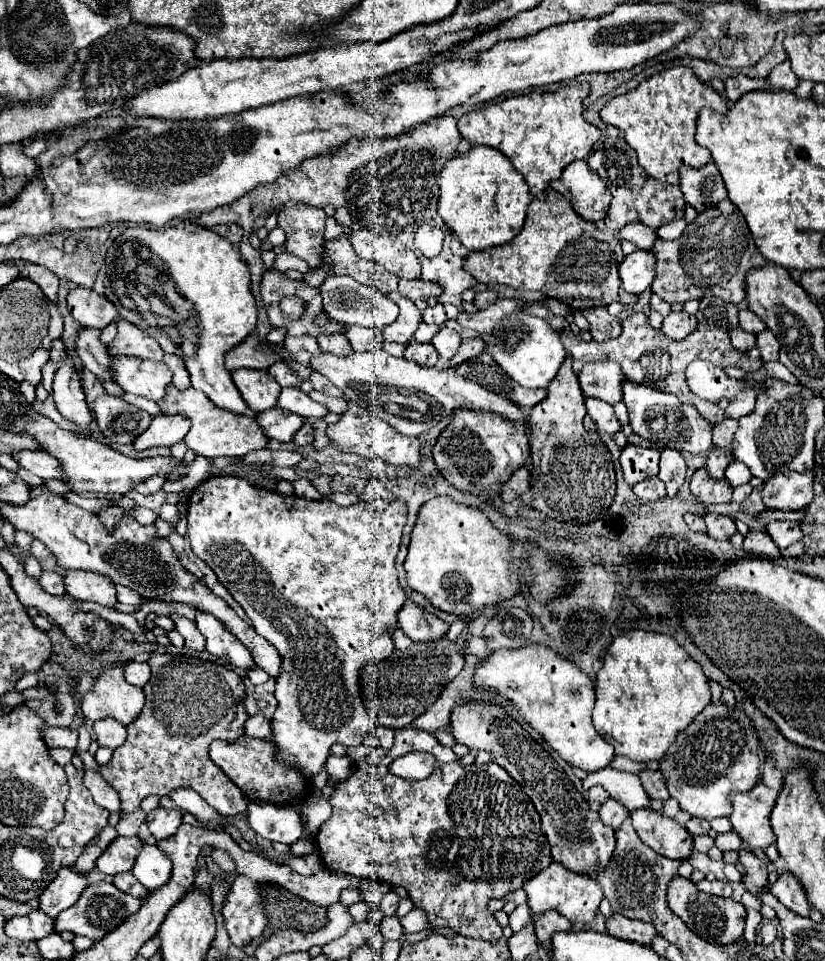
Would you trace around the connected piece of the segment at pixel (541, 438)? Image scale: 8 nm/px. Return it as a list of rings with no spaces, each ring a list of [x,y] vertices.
[[[571,357],[565,359],[563,367],[559,369],[559,375],[551,381],[551,385],[547,387],[547,391],[549,391],[549,393],[547,393],[547,399],[541,401],[539,405],[535,405],[535,407],[529,411],[529,417],[527,417],[529,429],[531,429],[531,439],[529,439],[529,445],[531,445],[531,489],[529,489],[521,499],[523,499],[525,505],[531,505],[533,509],[543,511],[545,515],[555,515],[555,517],[559,517],[559,521],[571,521],[571,519],[575,519],[575,523],[593,523],[593,521],[597,521],[599,517],[603,517],[603,513],[607,511],[607,507],[609,507],[611,501],[613,501],[613,495],[615,495],[615,467],[613,467],[611,453],[609,453],[607,445],[605,445],[599,437],[597,437],[597,439],[585,439],[585,437],[587,437],[587,431],[585,431],[585,427],[583,427],[583,419],[585,419],[587,411],[585,411],[585,405],[583,405],[583,391],[581,391],[581,387],[579,387],[579,379],[577,379],[577,375],[575,375],[573,369],[571,369]]]

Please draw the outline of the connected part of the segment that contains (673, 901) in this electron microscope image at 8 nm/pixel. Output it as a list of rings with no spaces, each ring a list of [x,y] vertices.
[[[675,877],[669,883],[667,901],[669,901],[669,907],[673,909],[673,913],[679,915],[683,919],[683,923],[693,933],[703,937],[705,941],[711,941],[711,943],[717,943],[717,945],[729,945],[729,943],[735,943],[739,937],[743,937],[747,913],[745,913],[745,907],[741,903],[733,901],[733,899],[701,893],[693,881],[687,881],[683,877]]]

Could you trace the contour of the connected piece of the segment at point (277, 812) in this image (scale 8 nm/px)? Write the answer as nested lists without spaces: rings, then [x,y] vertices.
[[[251,801],[247,817],[253,831],[269,841],[293,845],[303,835],[301,815],[293,807]]]

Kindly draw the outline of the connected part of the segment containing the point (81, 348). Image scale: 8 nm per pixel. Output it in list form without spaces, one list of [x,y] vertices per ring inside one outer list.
[[[85,327],[79,333],[75,353],[85,363],[85,369],[91,371],[101,381],[113,381],[111,377],[111,359],[107,355],[105,345],[99,341],[99,329]]]

